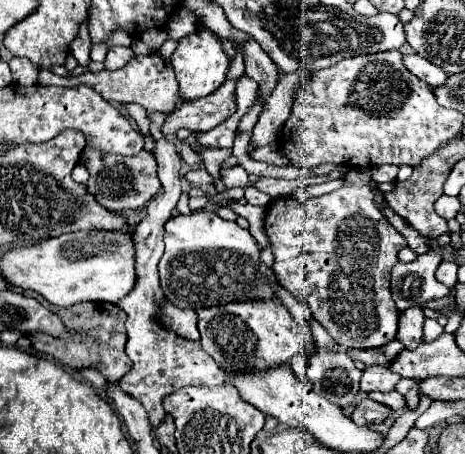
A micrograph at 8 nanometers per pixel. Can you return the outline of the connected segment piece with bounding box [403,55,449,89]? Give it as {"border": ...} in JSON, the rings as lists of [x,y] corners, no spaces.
{"border":[[[403,55],[403,63],[407,65],[407,69],[417,75],[419,79],[423,79],[425,83],[429,83],[433,89],[443,85],[443,81],[447,81],[447,73],[443,69],[439,69],[437,65],[433,65],[431,61],[419,57],[419,55]]]}

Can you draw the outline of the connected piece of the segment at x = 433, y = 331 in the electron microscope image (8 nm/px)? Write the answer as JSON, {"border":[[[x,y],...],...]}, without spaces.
{"border":[[[426,318],[423,328],[423,341],[431,342],[444,332],[444,328],[435,320]]]}

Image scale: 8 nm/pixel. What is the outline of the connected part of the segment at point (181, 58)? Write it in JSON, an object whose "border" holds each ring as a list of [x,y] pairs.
{"border":[[[199,25],[197,31],[179,39],[179,45],[171,57],[171,65],[175,69],[175,75],[177,75],[177,81],[181,87],[181,101],[191,101],[197,97],[205,97],[223,85],[223,81],[227,79],[227,73],[229,73],[231,59],[225,53],[219,35],[213,33],[205,25]]]}

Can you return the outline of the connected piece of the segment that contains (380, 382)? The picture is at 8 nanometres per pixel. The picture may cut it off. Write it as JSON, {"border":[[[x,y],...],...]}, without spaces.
{"border":[[[371,365],[371,367],[367,367],[364,370],[360,390],[365,393],[391,391],[391,389],[395,389],[397,381],[401,381],[401,377],[395,375],[395,373],[391,373],[387,367],[383,367],[383,365]]]}

